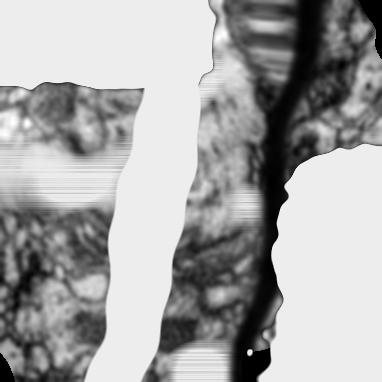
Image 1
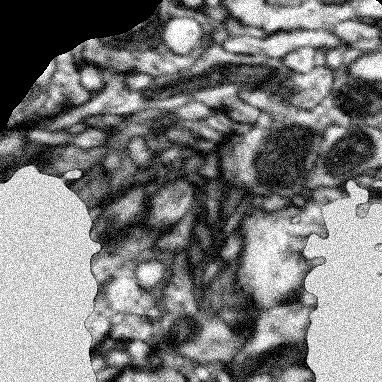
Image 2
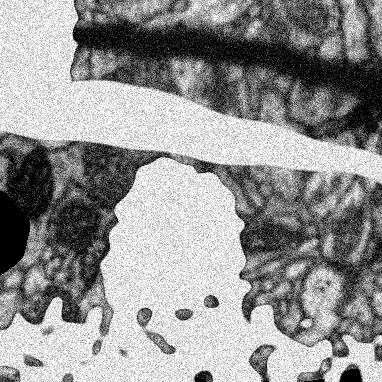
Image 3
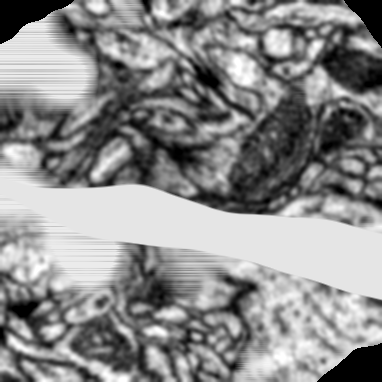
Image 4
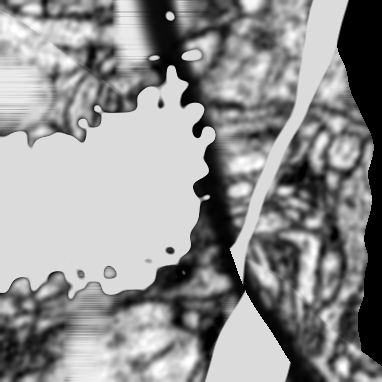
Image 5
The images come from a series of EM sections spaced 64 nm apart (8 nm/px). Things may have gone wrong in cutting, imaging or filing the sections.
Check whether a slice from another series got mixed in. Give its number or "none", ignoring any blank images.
none

